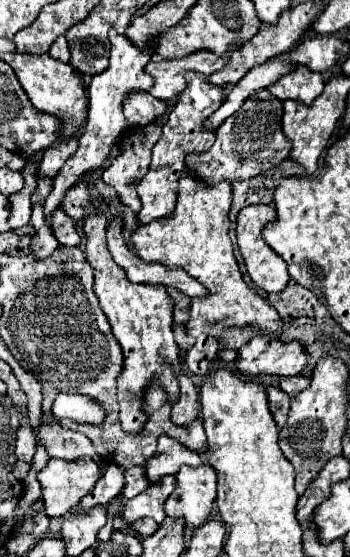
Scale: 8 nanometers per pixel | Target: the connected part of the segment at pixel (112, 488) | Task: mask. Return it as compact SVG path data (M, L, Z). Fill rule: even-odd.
M108 465L108 471L104 477L94 485L94 489L82 497L82 505L74 509L76 513L90 513L92 507L96 505L106 505L112 497L116 497L124 489L124 469L118 465Z

